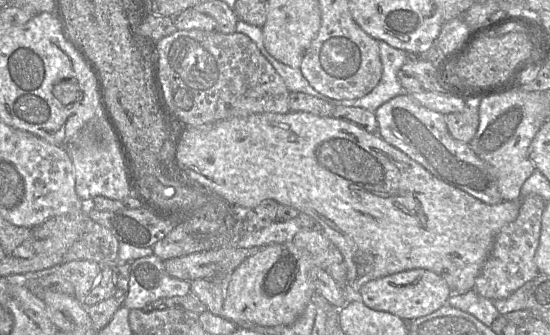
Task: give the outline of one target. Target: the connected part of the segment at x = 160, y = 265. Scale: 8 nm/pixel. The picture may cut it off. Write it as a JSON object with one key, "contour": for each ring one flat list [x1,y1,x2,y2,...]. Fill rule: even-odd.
{"contour":[[152,254,134,260,130,265,129,285,123,306,142,309,160,298,186,296,190,293,189,281,170,276,164,261]]}

